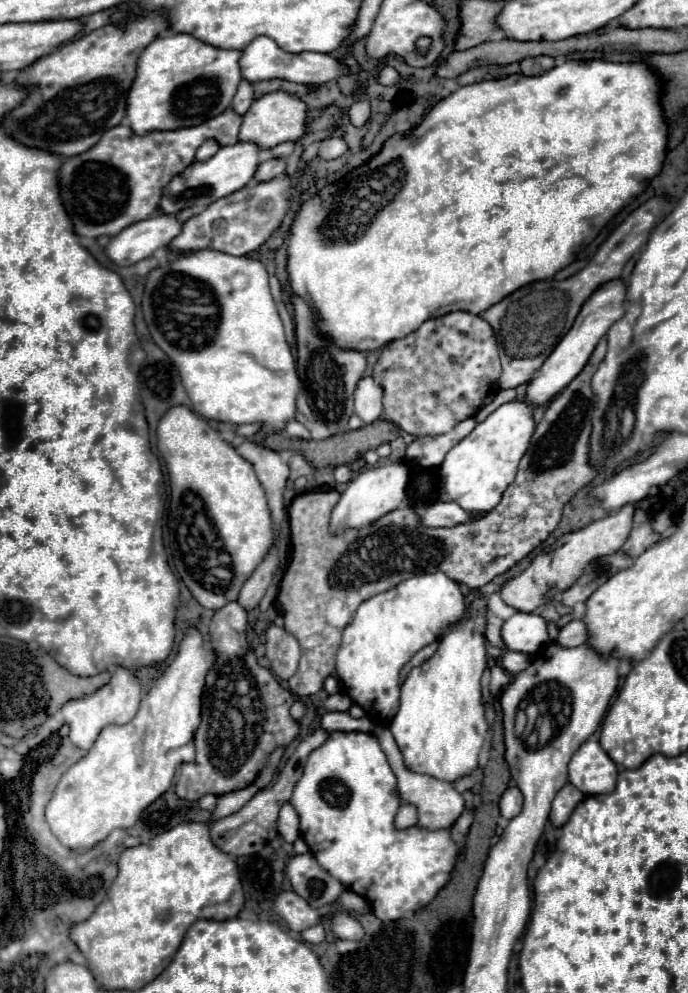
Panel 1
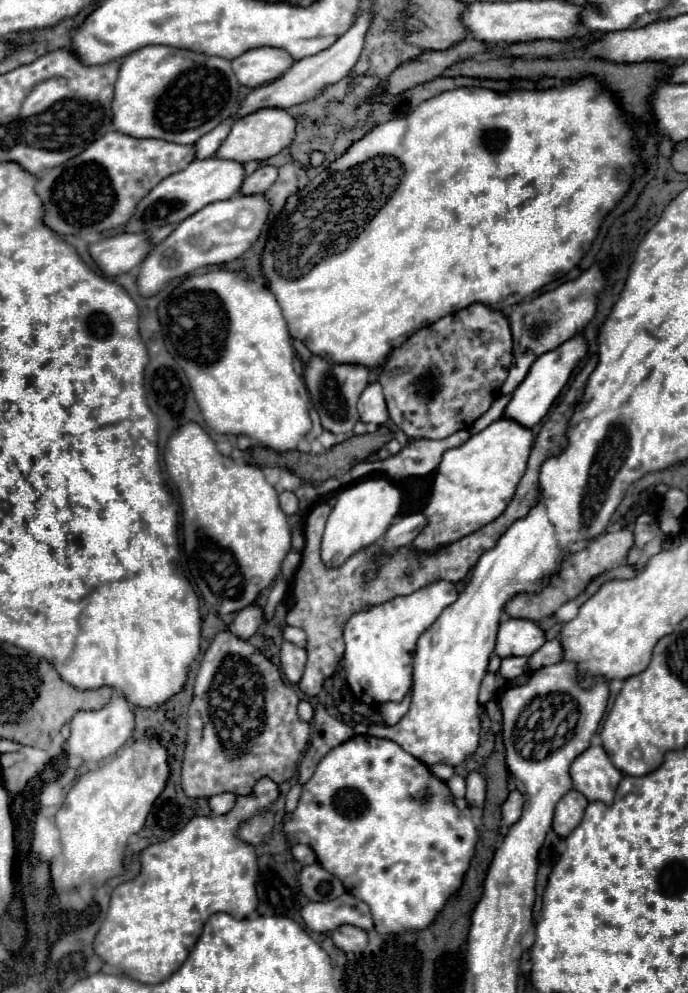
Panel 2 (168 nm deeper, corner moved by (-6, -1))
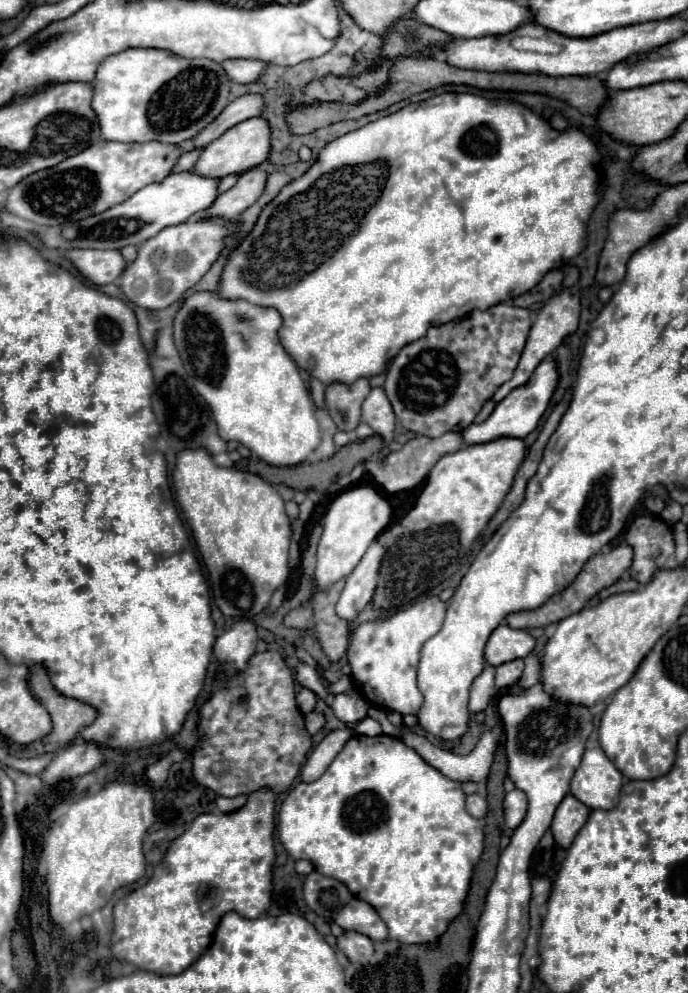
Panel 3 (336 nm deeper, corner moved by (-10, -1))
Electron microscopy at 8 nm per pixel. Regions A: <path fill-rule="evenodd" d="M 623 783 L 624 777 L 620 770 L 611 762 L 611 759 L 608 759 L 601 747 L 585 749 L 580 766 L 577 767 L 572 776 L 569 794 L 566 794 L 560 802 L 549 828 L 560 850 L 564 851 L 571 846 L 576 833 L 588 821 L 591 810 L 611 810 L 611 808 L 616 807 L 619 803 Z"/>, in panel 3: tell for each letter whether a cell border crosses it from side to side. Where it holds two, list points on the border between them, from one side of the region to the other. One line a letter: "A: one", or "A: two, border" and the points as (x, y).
A: two, border (569, 793), (575, 795), (591, 809)

